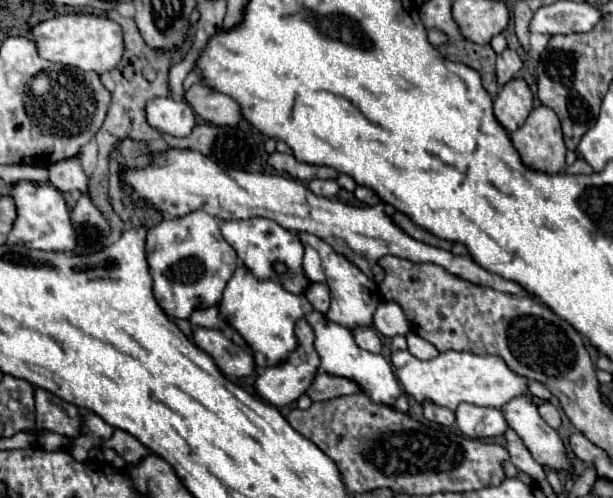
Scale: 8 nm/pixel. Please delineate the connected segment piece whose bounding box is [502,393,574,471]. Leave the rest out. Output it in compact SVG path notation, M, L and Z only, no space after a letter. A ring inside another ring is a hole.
M528 393L520 395L520 397L514 397L512 401L508 401L508 405L502 407L502 413L508 421L508 425L520 435L520 439L524 441L524 445L528 447L528 451L532 453L532 457L542 465L542 467L548 467L552 471L574 471L574 465L566 453L566 447L564 447L564 441L562 437L558 435L558 431L554 431L538 413L538 407L536 403L532 401L532 397Z

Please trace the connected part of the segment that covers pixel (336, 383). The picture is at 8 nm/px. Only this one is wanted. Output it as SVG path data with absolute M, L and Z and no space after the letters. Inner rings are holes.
M316 375L312 385L308 387L306 395L312 401L328 401L334 397L342 397L342 395L352 395L358 393L360 387L344 377L336 377L336 375Z

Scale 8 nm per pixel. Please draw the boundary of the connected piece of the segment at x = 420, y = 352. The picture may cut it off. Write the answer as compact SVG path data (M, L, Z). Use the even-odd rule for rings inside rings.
M408 333L406 339L408 339L408 351L414 357L418 357L418 359L432 359L432 357L438 355L438 349L432 343L428 343L422 337L418 337L416 333Z

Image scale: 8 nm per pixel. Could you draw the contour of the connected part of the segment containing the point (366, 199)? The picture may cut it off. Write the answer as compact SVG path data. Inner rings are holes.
M356 187L354 197L356 197L360 203L366 203L366 205L378 205L378 203L380 203L380 197L378 197L372 189L368 189L368 187Z

